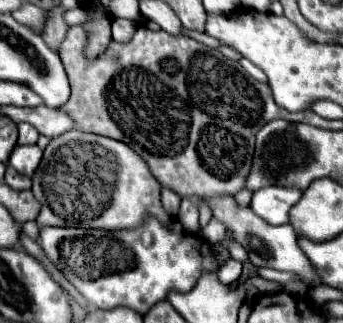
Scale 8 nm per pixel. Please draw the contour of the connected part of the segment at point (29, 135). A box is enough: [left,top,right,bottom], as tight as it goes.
[17,124,39,146]

